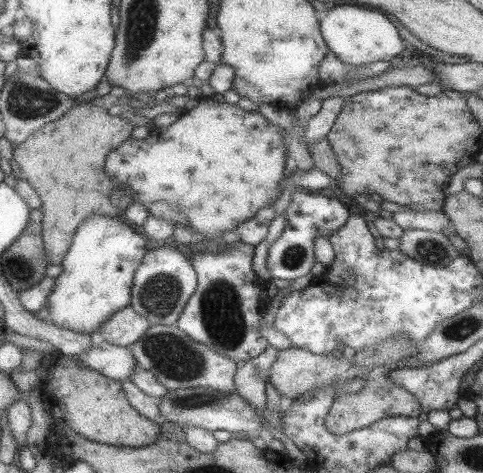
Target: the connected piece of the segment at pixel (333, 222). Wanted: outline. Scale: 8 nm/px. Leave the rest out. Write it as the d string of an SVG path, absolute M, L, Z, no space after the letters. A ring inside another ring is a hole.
M298 188L292 193L290 204L285 210L288 223L281 236L270 244L267 269L272 279L296 280L308 275L316 261L314 256L314 239L324 235L330 237L334 231L338 231L350 217L350 211L338 198L330 198L320 192L313 192Z

